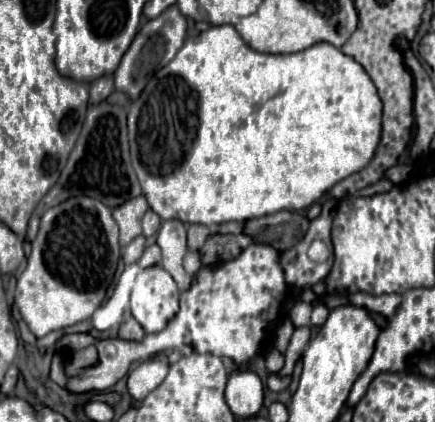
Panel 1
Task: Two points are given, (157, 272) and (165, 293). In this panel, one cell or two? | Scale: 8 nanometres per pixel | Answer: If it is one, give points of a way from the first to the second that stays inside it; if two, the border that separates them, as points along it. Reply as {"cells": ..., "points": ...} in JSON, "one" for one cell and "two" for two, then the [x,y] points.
{"cells":"one","points":[[162,283]]}

